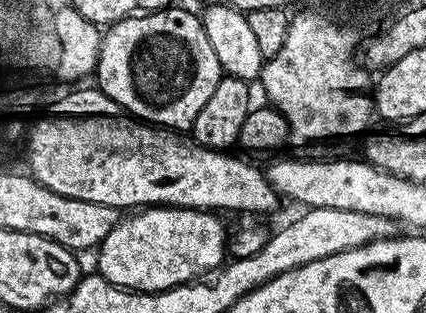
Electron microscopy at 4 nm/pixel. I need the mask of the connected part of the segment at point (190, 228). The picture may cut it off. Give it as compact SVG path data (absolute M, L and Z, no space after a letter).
M150 206L148 208L138 209L130 218L122 217L113 231L102 240L99 249L96 251L97 266L95 266L96 273L100 274L102 278L106 278L111 284L116 286L123 286L126 290L134 292L156 292L158 290L170 290L176 286L185 286L189 282L196 282L202 276L209 276L214 273L226 261L227 258L227 229L220 222L216 213L208 210L187 210L180 206Z

